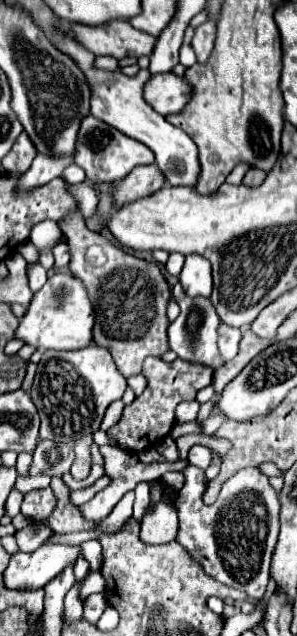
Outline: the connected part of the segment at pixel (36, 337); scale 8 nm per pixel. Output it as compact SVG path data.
M56 271L48 277L44 287L32 297L26 315L20 319L16 337L40 351L46 349L70 351L92 345L92 329L94 329L94 305L88 297L86 285L72 273Z

